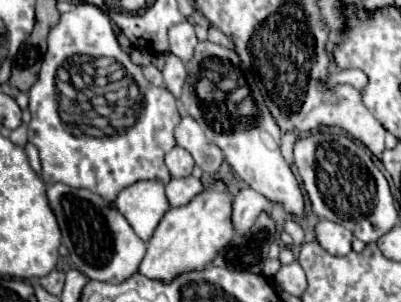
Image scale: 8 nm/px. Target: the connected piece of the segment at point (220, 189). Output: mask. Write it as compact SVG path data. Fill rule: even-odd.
M214 179L212 187L198 193L188 205L168 209L148 241L146 257L140 263L140 273L150 279L172 281L176 275L192 269L204 269L216 253L234 237L232 225L232 195L222 179Z

